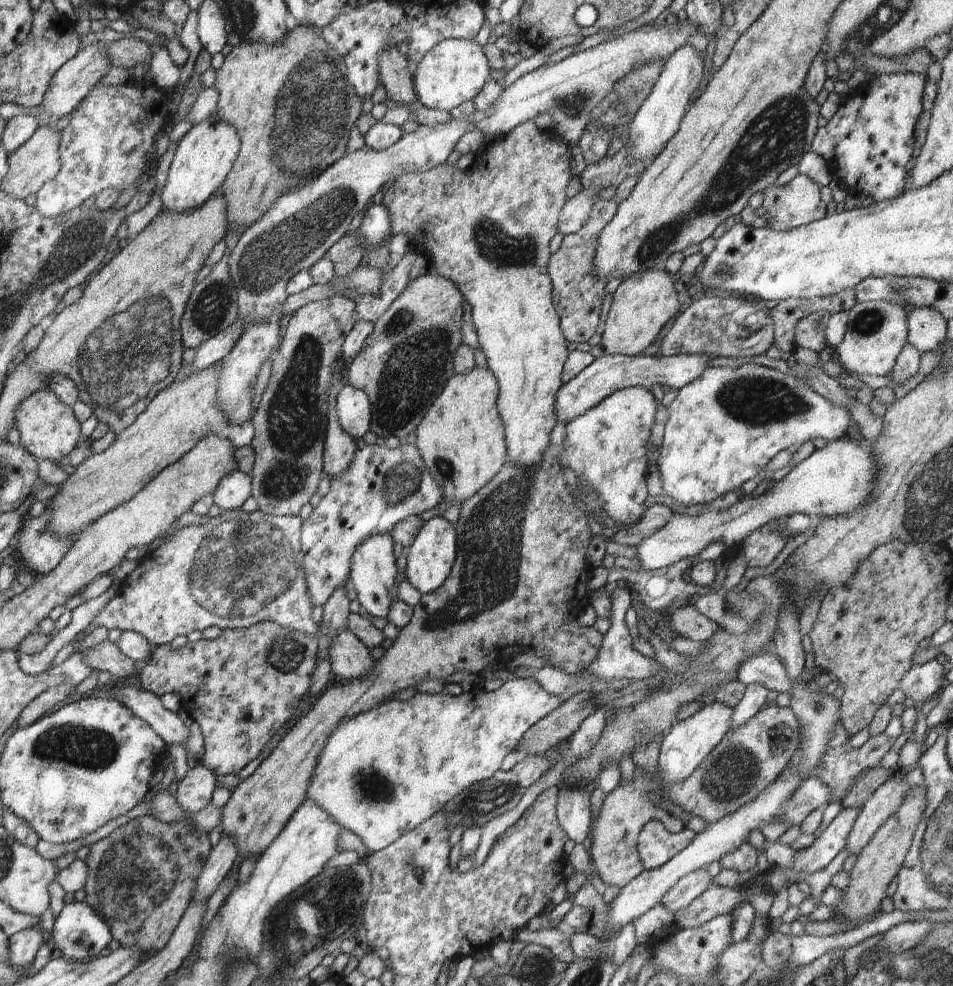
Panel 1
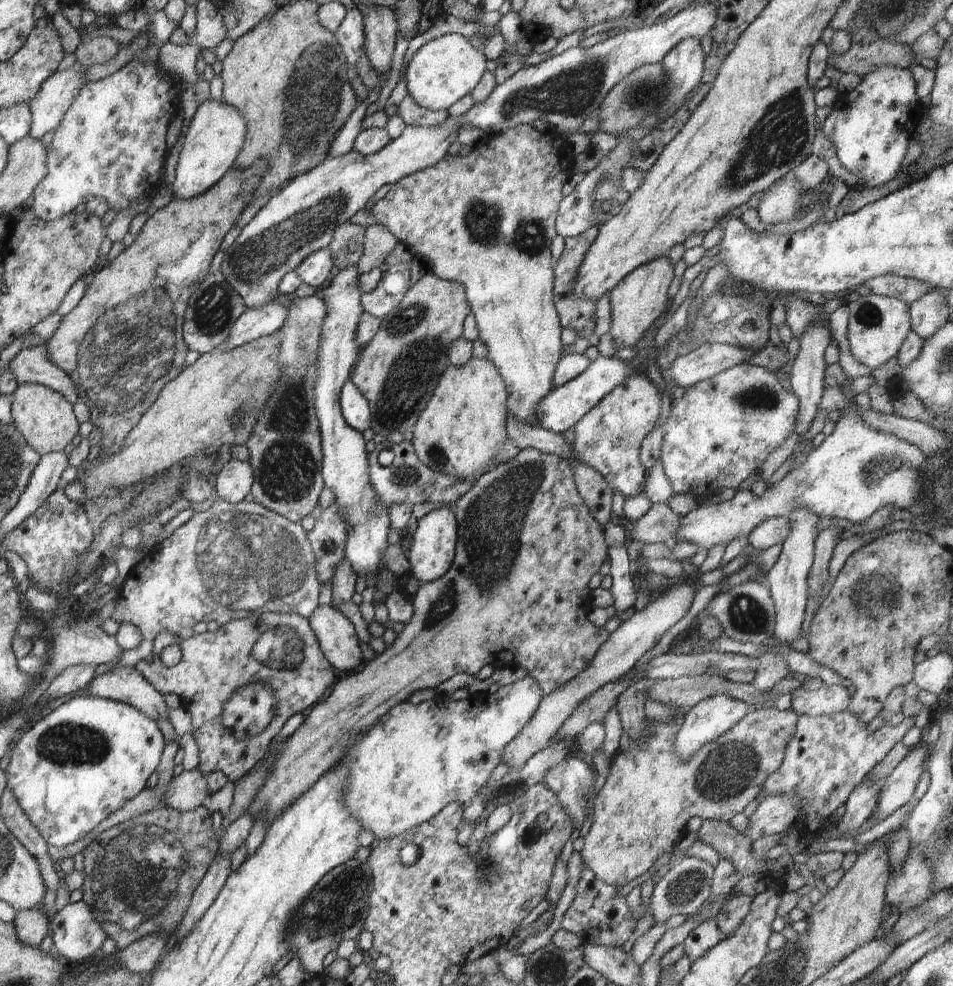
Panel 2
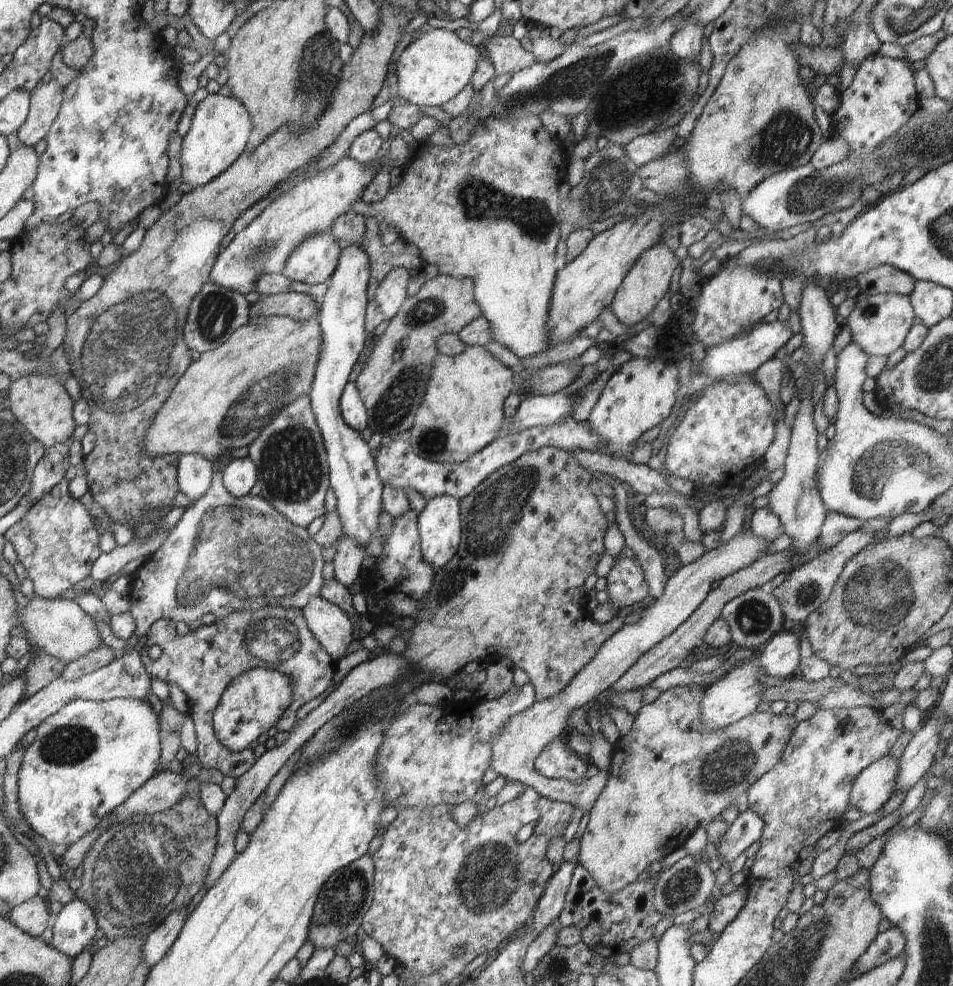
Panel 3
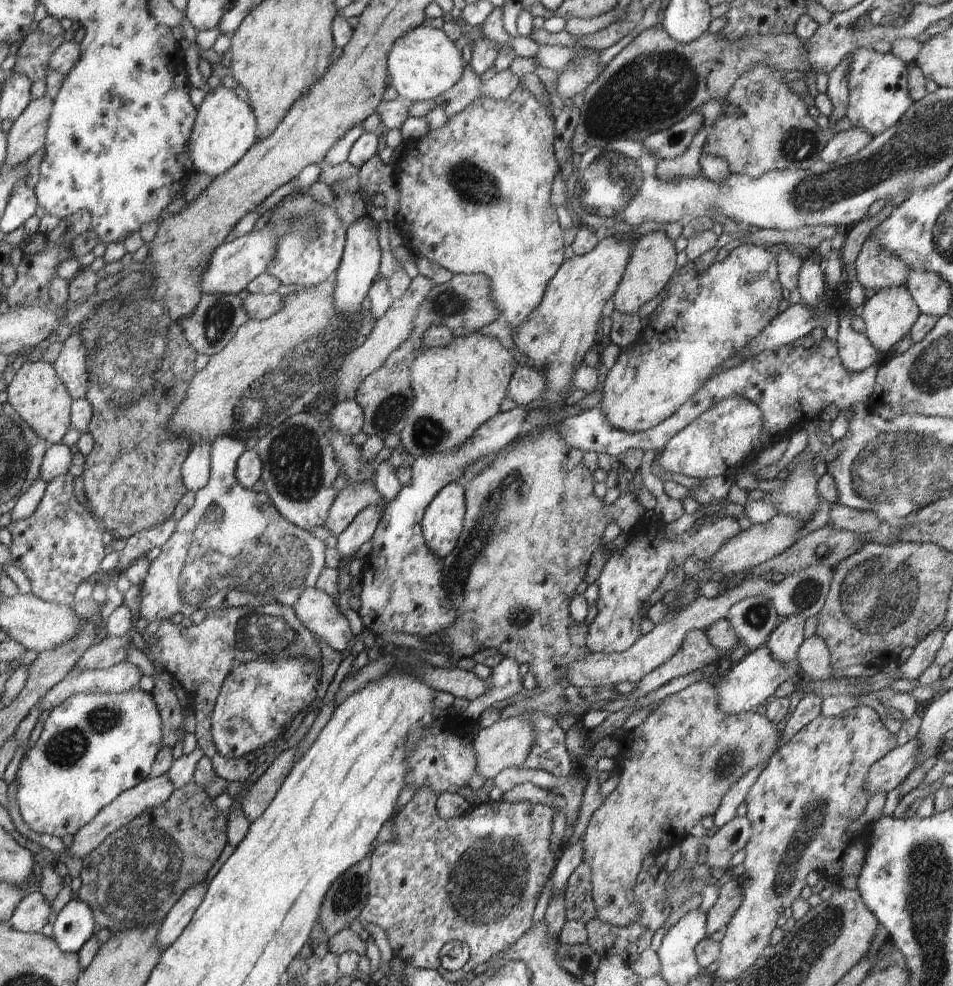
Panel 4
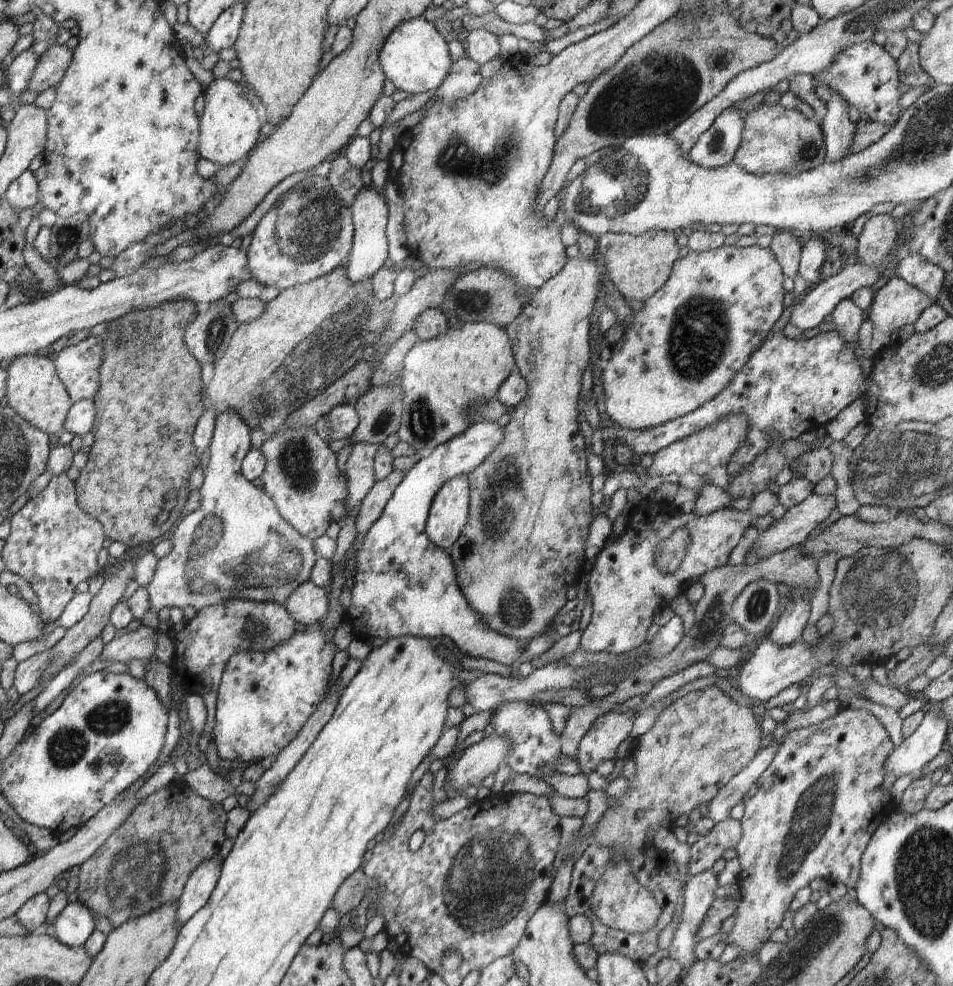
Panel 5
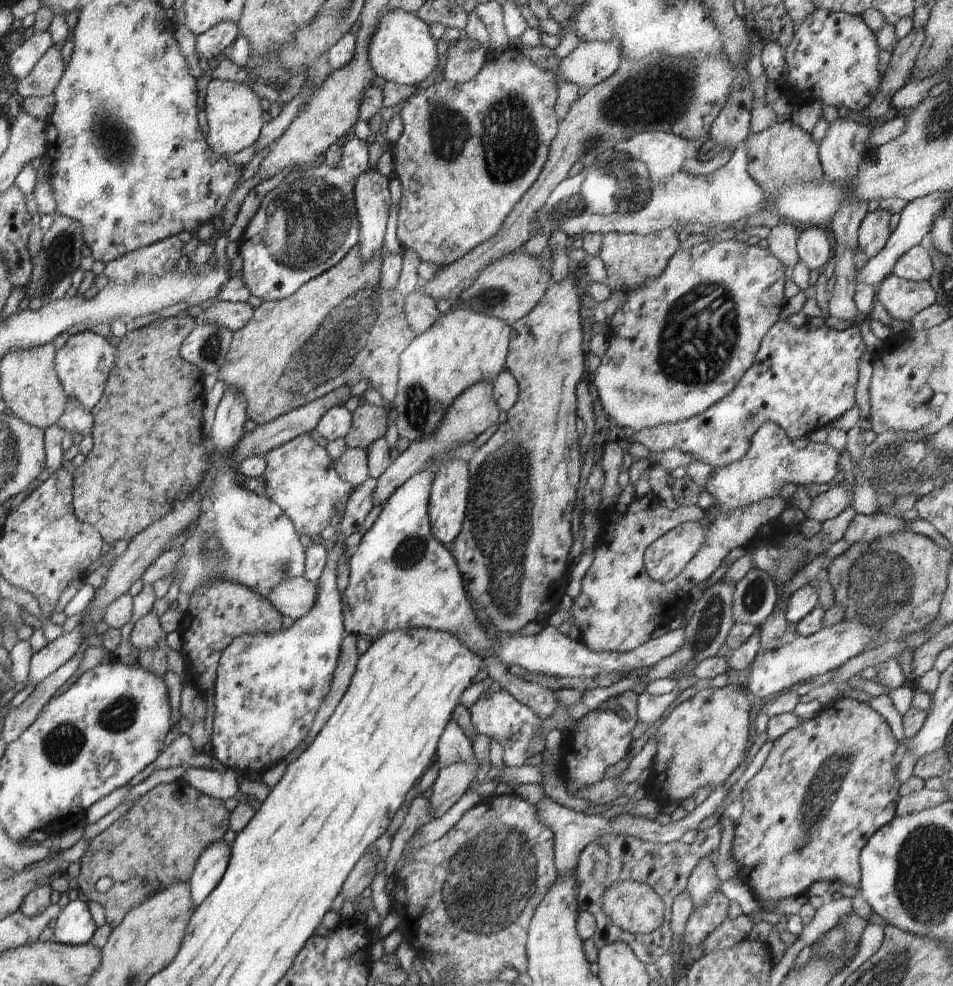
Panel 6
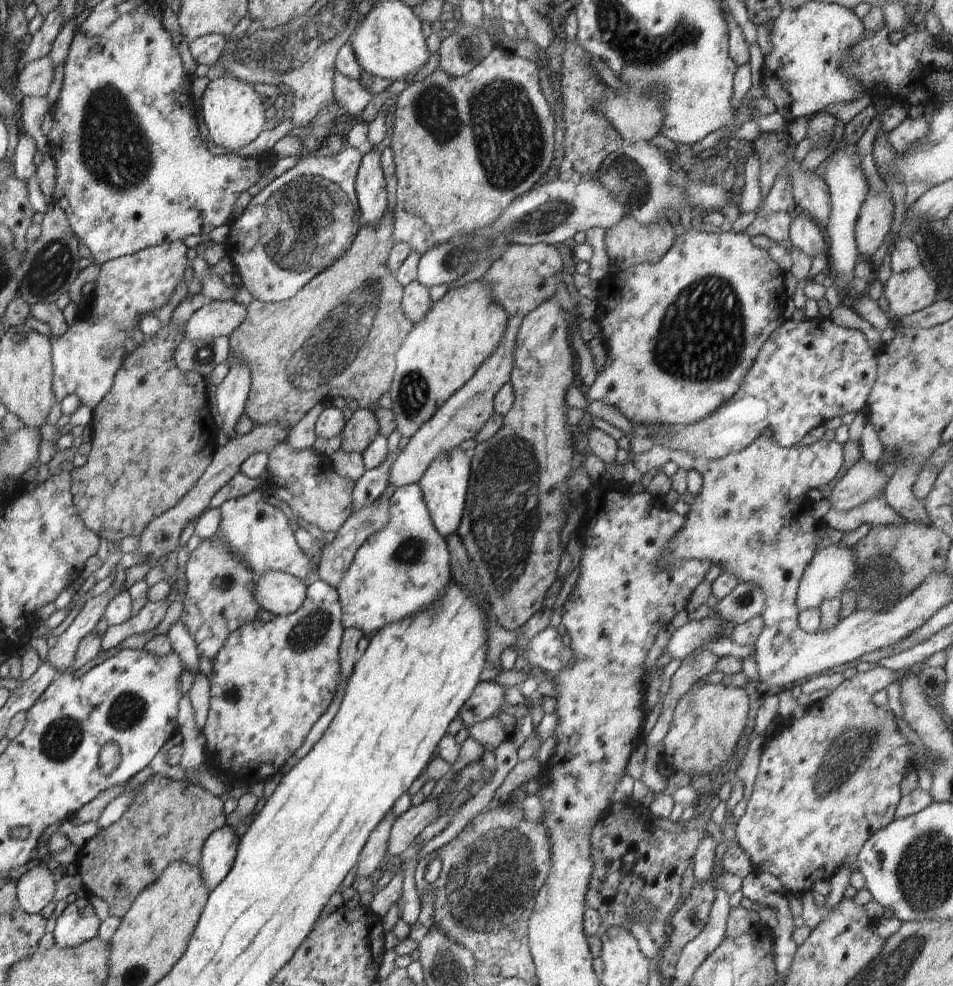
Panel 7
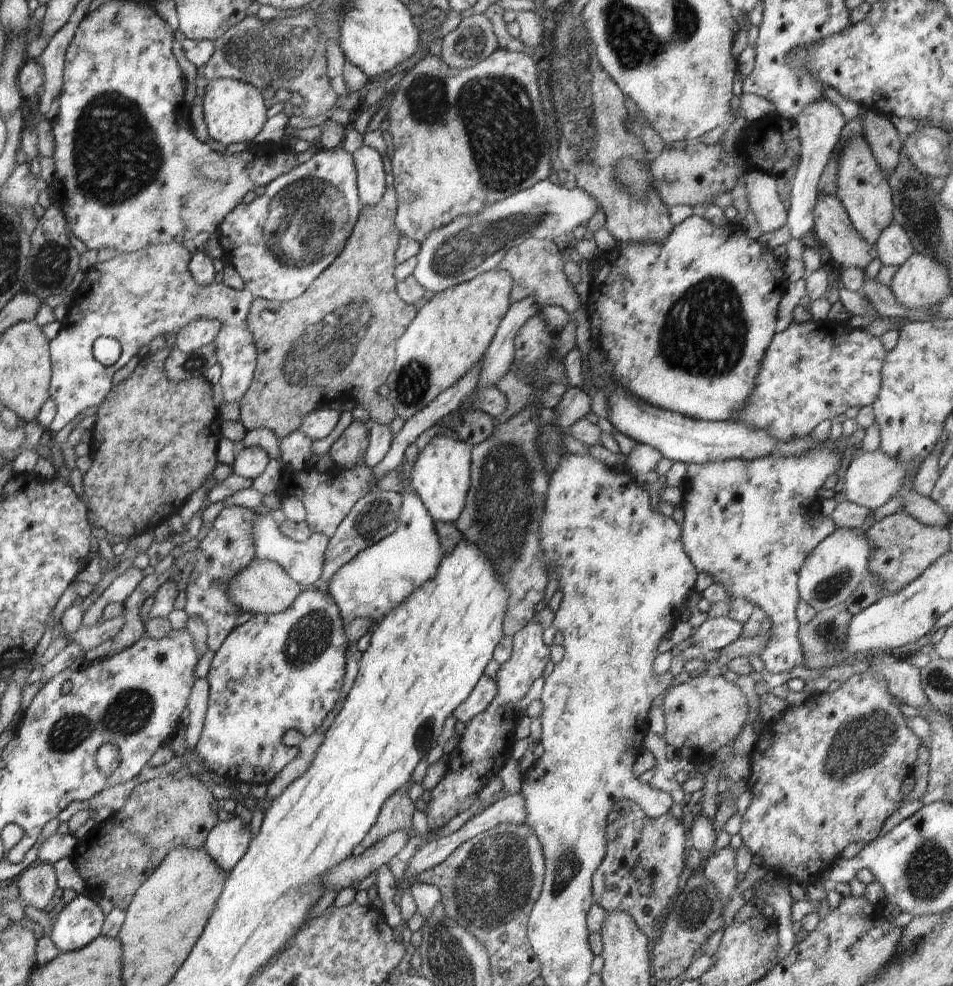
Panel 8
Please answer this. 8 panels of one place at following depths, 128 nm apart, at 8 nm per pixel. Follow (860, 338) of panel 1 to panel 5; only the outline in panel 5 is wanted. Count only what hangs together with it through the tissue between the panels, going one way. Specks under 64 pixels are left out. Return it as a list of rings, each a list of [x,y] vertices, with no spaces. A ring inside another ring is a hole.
[[[892,277],[891,279],[881,282],[875,288],[872,306],[870,307],[870,312],[868,312],[867,317],[873,326],[873,336],[870,342],[872,350],[876,353],[888,345],[894,330],[898,330],[898,328],[902,328],[902,326],[908,326],[908,324],[914,324],[920,314],[930,305],[934,305],[934,302],[932,302],[924,292],[920,292],[918,288],[914,288],[914,286],[908,284],[908,282],[902,280],[900,277]]]

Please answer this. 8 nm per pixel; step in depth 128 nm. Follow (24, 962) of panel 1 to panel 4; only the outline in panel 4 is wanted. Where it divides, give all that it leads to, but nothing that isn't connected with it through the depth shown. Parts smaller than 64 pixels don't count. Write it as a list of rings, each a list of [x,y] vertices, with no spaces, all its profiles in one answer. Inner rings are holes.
[[[36,890],[20,900],[8,923],[17,931],[26,934],[40,933],[47,925],[50,913],[51,904]]]

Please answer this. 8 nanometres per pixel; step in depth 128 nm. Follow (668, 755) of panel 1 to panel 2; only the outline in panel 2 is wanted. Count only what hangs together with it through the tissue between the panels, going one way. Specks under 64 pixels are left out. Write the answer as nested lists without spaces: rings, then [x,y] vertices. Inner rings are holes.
[[[716,694],[704,698],[702,702],[695,704],[689,712],[685,714],[684,724],[676,734],[676,742],[674,742],[674,756],[678,760],[688,760],[692,758],[706,742],[712,742],[719,736],[722,736],[727,730],[730,730],[737,722],[740,722],[746,714],[753,711],[755,706],[748,705],[742,700],[724,696],[724,694]]]

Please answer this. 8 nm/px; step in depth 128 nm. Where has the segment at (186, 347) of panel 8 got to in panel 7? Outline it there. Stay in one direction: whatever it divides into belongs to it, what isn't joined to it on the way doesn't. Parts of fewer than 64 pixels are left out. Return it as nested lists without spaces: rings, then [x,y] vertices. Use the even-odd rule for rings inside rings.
[[[213,301],[202,306],[185,324],[185,339],[230,336],[247,318],[247,308],[235,301]]]

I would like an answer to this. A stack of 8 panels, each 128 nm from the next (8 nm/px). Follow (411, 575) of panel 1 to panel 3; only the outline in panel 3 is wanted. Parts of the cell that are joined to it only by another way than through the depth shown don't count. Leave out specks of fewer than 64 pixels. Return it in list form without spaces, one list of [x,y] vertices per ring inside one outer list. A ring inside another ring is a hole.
[[[452,496],[428,499],[417,518],[422,558],[434,570],[446,566],[461,541],[462,524],[459,501]]]

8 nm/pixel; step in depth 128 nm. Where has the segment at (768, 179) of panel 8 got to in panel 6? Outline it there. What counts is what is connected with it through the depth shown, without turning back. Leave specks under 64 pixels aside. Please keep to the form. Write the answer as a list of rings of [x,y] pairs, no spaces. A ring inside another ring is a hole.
[[[783,221],[774,226],[768,236],[769,252],[779,261],[784,267],[793,268],[798,262],[797,241],[799,238],[800,229],[794,228]]]

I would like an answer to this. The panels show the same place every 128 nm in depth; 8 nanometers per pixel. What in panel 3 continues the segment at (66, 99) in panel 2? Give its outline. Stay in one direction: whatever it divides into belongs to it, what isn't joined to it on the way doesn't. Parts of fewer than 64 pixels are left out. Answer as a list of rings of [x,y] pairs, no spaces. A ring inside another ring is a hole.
[[[56,80],[38,86],[31,94],[31,102],[26,120],[16,132],[18,142],[28,148],[35,147],[40,140],[46,138],[50,126],[54,124],[62,104],[63,88]]]

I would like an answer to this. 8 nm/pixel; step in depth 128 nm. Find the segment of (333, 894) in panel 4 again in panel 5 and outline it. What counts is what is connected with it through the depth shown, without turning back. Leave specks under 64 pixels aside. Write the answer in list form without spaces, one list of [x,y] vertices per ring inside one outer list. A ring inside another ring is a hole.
[[[360,867],[340,884],[331,906],[338,912],[338,916],[342,917],[356,909],[364,898],[368,882],[369,878],[364,874],[363,867]]]

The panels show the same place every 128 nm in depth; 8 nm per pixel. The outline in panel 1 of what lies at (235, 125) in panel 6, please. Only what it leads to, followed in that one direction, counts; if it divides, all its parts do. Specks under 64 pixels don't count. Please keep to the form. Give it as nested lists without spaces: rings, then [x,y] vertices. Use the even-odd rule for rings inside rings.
[[[217,113],[192,126],[180,139],[166,176],[166,184],[160,190],[162,210],[184,214],[204,206],[210,200],[210,196],[221,188],[234,166],[239,150],[240,138],[236,128],[232,124],[226,124]]]

